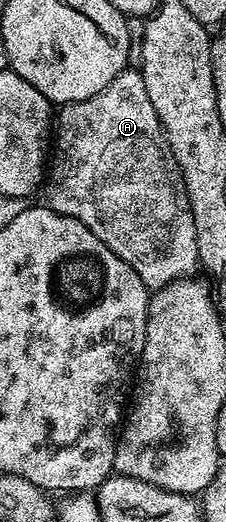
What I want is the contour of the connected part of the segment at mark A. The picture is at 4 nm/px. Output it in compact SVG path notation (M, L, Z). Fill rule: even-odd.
M124 70L108 81L100 93L57 108L52 123L52 150L44 175L45 191L45 206L88 225L120 261L133 269L147 289L167 287L172 281L193 276L199 270L196 225L192 221L184 177L160 125L160 117L152 109L141 70Z

